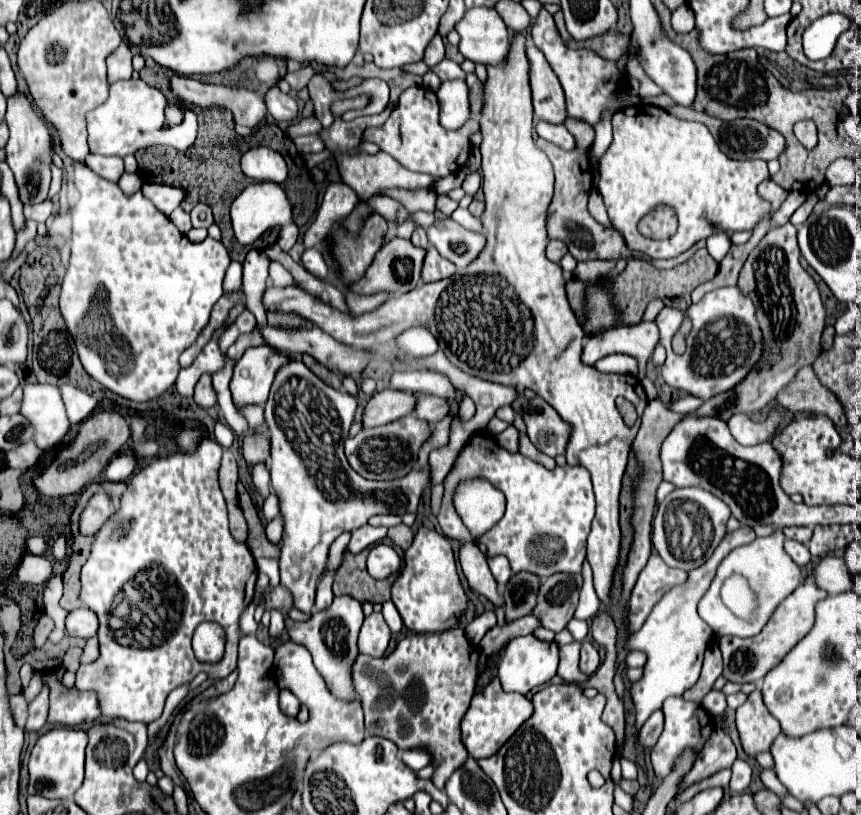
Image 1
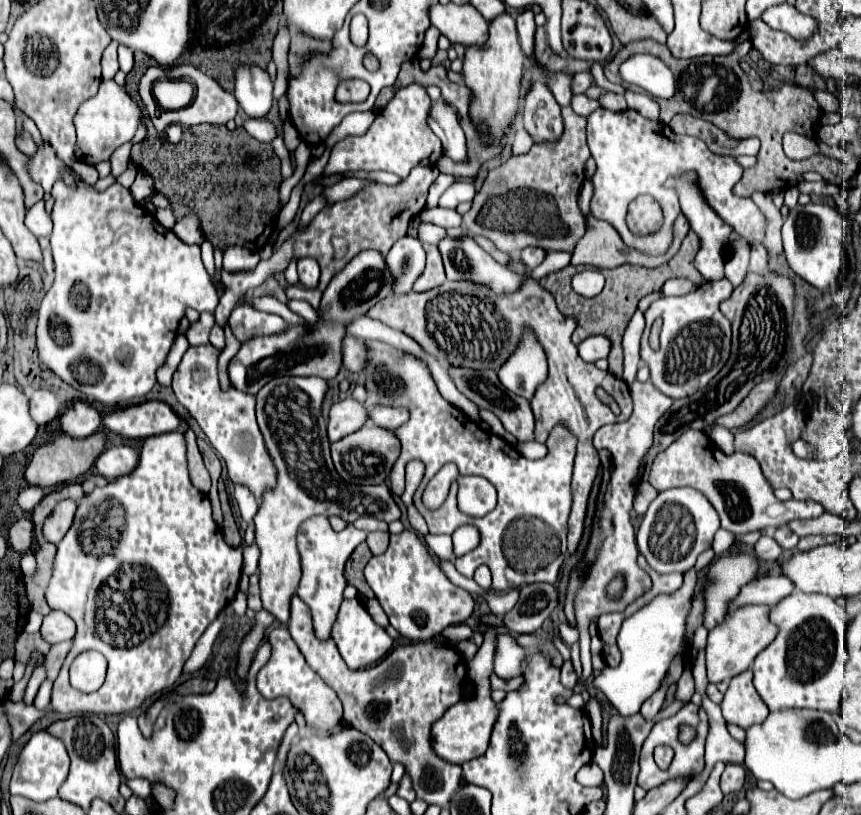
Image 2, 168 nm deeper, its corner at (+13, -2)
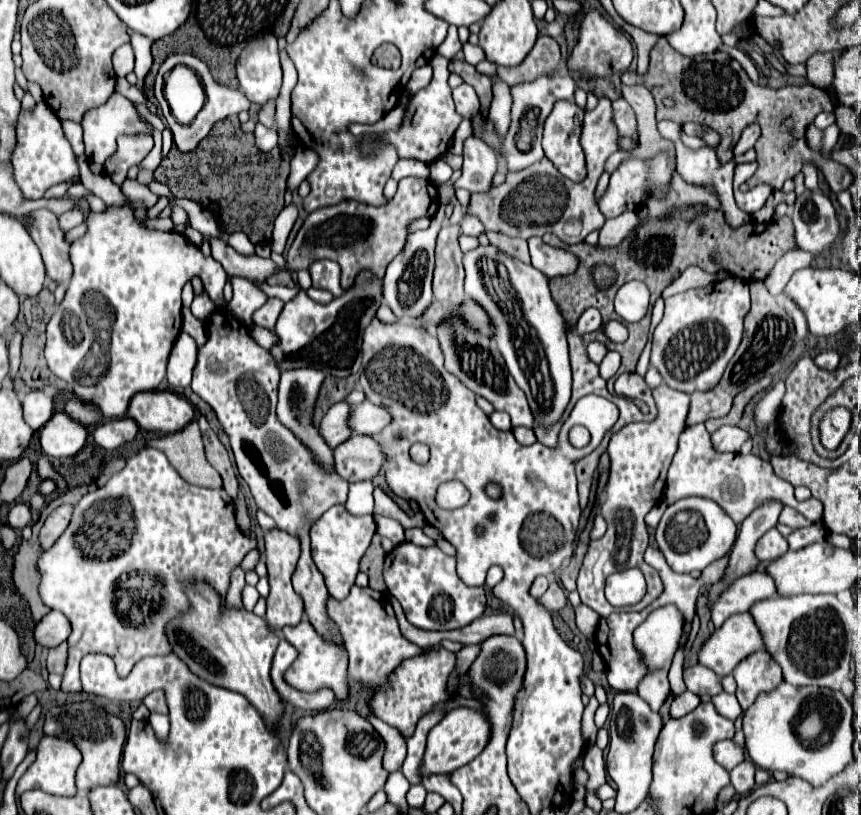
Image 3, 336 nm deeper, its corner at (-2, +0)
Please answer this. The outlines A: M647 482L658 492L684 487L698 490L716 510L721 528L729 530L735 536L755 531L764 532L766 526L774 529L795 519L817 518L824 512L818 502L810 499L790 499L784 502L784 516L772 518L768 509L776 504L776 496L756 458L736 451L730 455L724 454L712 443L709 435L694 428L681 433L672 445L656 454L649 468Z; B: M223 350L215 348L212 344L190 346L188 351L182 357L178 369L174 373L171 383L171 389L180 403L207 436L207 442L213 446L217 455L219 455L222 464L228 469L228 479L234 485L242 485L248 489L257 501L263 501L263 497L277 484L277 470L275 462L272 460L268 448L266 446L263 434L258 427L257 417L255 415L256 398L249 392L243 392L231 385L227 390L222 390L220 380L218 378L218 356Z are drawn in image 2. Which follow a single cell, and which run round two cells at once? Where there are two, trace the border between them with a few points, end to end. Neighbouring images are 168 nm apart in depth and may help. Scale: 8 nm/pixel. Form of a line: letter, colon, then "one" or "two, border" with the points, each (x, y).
A: one
B: one

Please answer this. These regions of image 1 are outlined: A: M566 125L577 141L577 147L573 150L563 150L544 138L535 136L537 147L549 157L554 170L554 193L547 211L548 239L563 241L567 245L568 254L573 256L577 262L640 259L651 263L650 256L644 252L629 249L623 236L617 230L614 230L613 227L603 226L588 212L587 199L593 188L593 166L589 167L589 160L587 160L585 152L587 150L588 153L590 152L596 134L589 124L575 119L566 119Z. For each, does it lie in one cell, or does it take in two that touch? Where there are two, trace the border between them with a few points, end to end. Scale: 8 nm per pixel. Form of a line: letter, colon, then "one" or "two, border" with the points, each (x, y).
A: one

